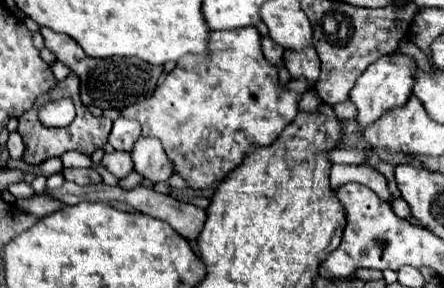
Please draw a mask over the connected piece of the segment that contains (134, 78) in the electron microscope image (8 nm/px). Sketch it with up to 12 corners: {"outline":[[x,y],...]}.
{"outline":[[46,27],[58,61],[80,77],[86,107],[124,109],[148,99],[162,65],[136,57],[92,59]]}

